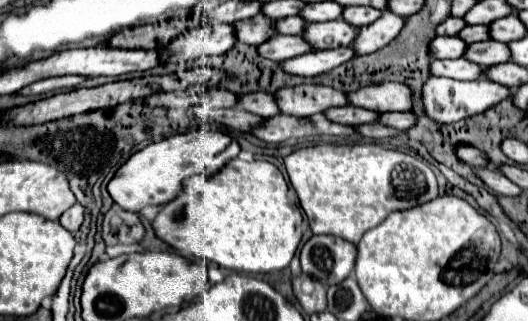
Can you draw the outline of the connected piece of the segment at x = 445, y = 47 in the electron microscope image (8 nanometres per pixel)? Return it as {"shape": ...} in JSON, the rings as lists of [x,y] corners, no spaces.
{"shape":[[[436,37],[432,41],[434,59],[460,59],[464,57],[468,45],[460,37]]]}

